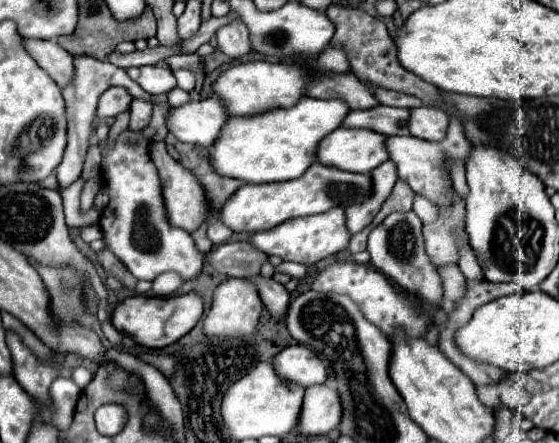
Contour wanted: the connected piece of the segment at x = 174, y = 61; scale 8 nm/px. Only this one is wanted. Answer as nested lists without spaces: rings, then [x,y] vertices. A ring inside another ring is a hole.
[[[185,53],[185,55],[173,55],[169,59],[165,59],[165,63],[169,65],[171,71],[177,69],[189,69],[197,75],[197,89],[203,85],[203,75],[199,73],[199,55],[197,53]]]

